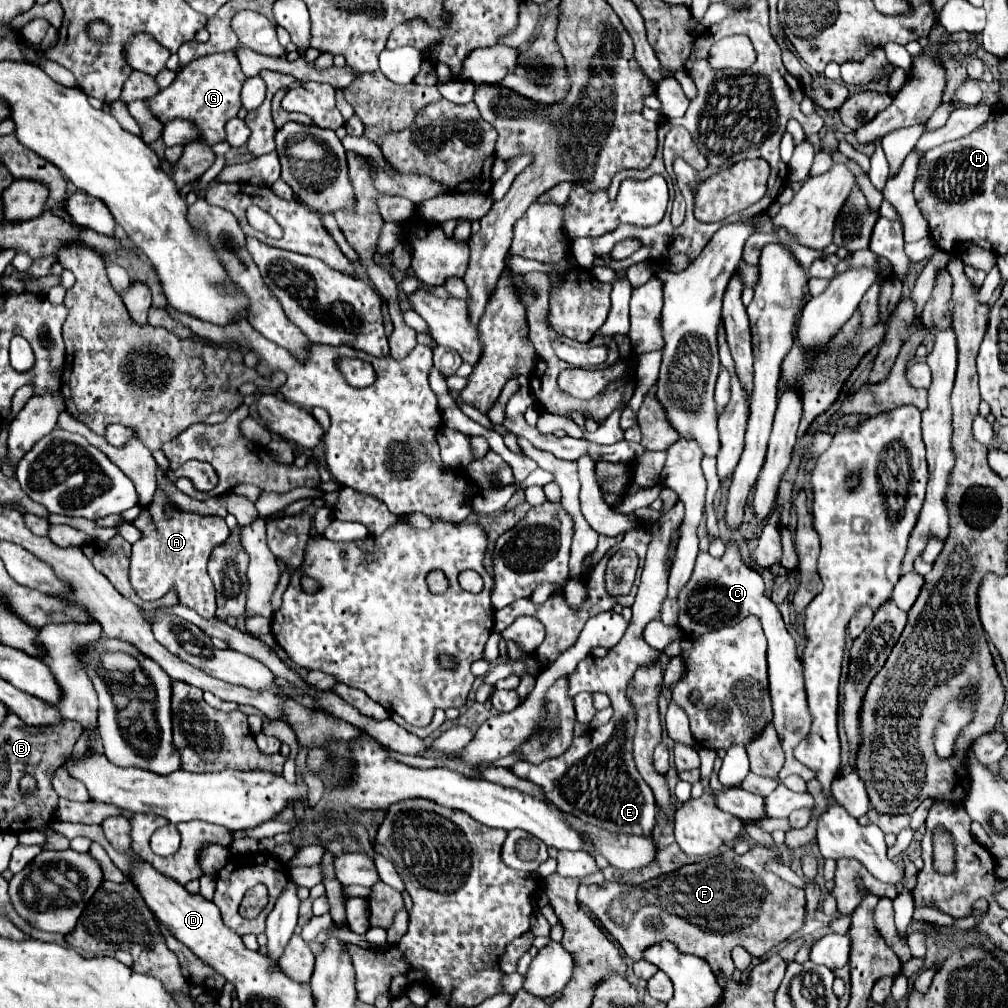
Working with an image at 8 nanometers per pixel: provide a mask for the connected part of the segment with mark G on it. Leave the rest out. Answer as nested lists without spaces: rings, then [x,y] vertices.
[[[234,51],[212,53],[190,61],[180,69],[172,85],[160,89],[154,97],[146,99],[150,113],[154,113],[162,123],[172,119],[192,121],[200,131],[200,141],[206,145],[216,145],[224,141],[224,125],[236,117],[240,105],[240,89],[244,83],[244,73]]]

